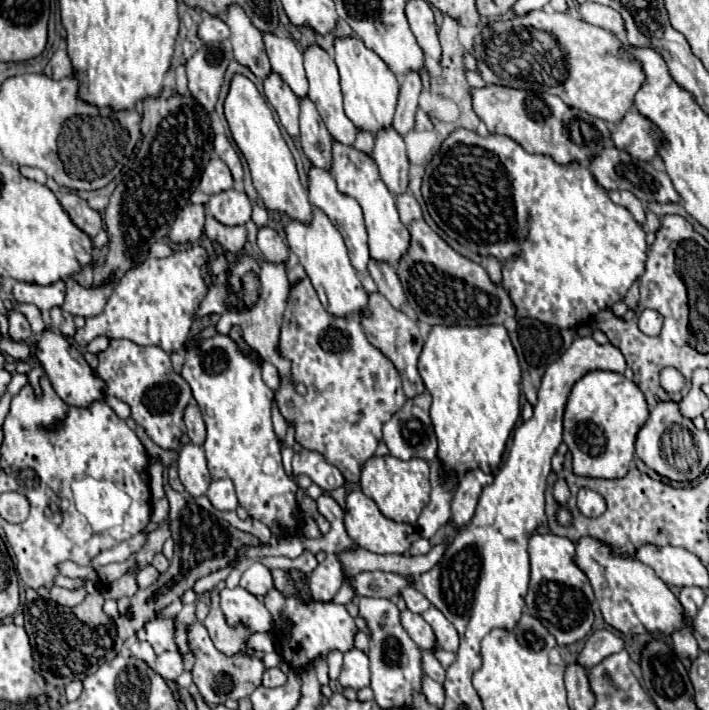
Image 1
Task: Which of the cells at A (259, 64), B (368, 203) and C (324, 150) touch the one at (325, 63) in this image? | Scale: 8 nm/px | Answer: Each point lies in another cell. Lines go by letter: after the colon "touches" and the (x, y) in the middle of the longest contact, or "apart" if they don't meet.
A: apart
B: touches (340, 142)
C: touches (320, 116)

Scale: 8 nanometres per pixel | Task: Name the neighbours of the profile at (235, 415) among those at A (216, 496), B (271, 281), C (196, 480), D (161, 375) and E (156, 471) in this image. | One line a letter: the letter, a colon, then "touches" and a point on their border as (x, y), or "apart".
A: touches (233, 486)
B: touches (258, 354)
C: touches (206, 463)
D: touches (188, 385)
E: apart

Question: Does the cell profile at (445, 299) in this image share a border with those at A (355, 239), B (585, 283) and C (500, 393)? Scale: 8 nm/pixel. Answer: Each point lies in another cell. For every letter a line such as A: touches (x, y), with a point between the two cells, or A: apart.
A: apart
B: touches (510, 299)
C: touches (465, 325)

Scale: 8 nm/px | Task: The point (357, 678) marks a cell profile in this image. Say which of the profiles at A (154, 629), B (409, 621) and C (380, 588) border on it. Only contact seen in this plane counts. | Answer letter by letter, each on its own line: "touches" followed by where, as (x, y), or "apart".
A: apart
B: apart
C: apart

